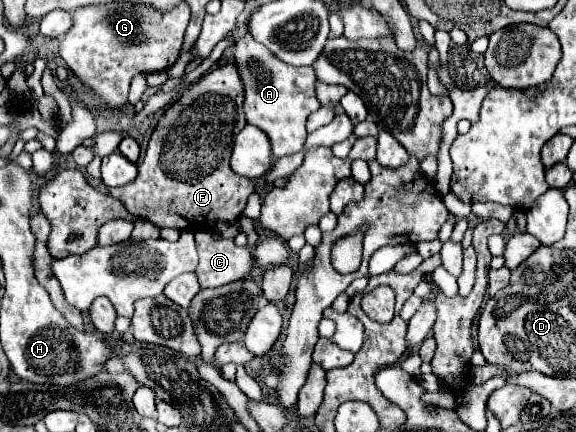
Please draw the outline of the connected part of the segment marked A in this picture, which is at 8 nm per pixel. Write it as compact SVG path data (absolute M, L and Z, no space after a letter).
M243 35L235 45L235 65L239 67L245 85L245 115L247 121L267 133L273 147L273 157L281 159L303 151L307 139L307 117L321 107L315 97L315 71L313 67L293 67L281 63L251 35Z

